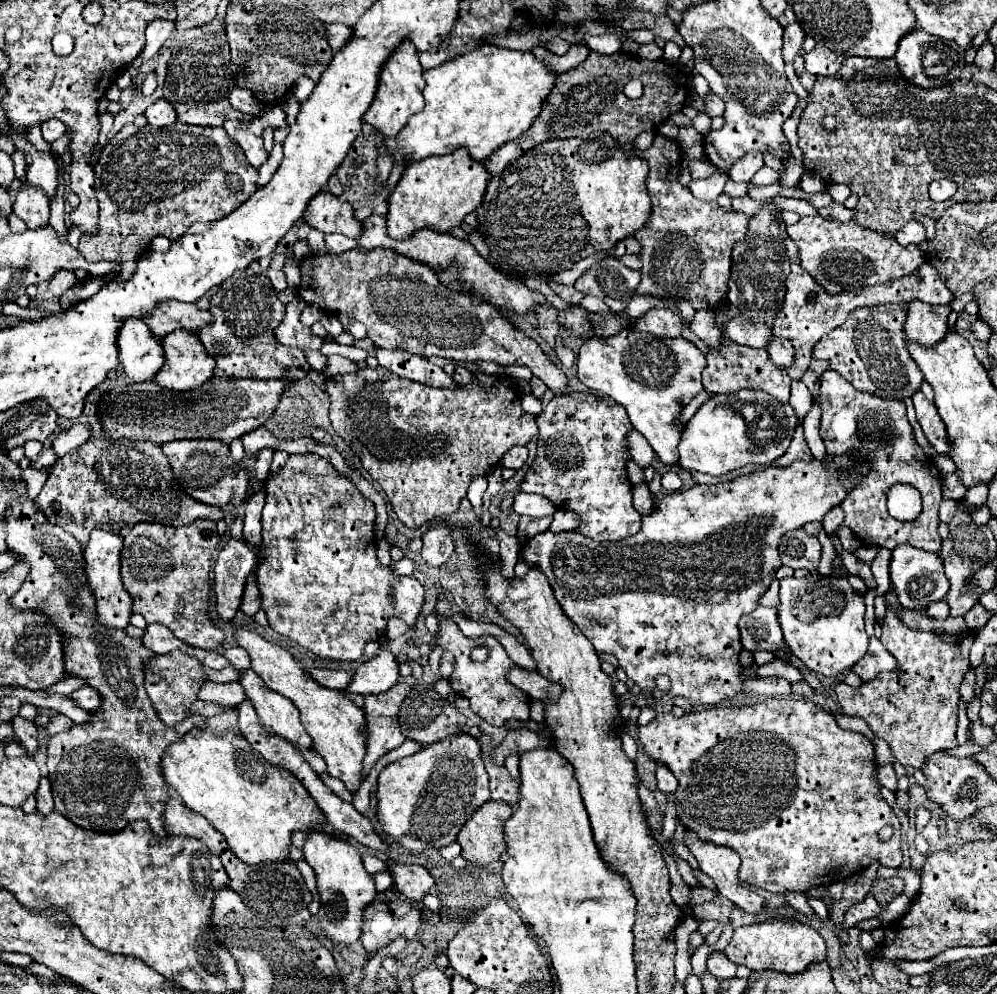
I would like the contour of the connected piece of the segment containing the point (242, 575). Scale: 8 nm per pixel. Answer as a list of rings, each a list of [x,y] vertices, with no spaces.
[[[230,539],[222,545],[214,563],[214,593],[216,613],[222,621],[232,621],[240,601],[246,577],[256,565],[258,547],[248,545],[244,539]]]

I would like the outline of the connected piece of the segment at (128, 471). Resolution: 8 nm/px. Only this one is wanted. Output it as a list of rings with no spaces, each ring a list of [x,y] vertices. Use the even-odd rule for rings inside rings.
[[[90,439],[78,449],[56,461],[36,503],[52,525],[60,525],[82,545],[88,543],[90,531],[104,529],[124,535],[124,527],[132,529],[142,521],[180,527],[184,513],[192,511],[186,523],[194,519],[224,519],[224,511],[208,507],[192,497],[174,479],[172,467],[158,443],[130,439]]]

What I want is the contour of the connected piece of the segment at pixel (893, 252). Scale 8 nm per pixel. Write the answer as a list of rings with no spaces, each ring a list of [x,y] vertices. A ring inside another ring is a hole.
[[[820,215],[800,217],[796,225],[790,225],[788,237],[798,245],[800,265],[808,271],[818,285],[822,285],[830,295],[842,291],[858,291],[868,285],[888,283],[892,279],[912,275],[924,263],[924,253],[916,245],[902,247],[894,237],[862,229],[854,221],[838,223],[828,221]],[[856,251],[856,253],[844,253]]]

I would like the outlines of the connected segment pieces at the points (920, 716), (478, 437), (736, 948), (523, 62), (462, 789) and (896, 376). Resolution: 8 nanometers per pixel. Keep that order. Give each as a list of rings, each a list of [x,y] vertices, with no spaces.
[[[886,609],[880,641],[898,659],[900,671],[880,673],[876,679],[852,689],[846,683],[834,687],[844,715],[862,717],[872,733],[884,739],[900,765],[922,769],[926,757],[956,747],[958,687],[970,669],[970,647],[974,635],[946,635],[914,631],[902,623],[896,611]]]
[[[364,367],[356,373],[334,375],[326,379],[326,393],[330,397],[332,429],[358,455],[362,467],[372,475],[372,479],[382,485],[396,517],[406,527],[414,529],[438,519],[442,513],[448,515],[458,511],[472,479],[488,475],[510,447],[526,445],[538,435],[534,415],[522,411],[520,393],[506,375],[474,375],[470,385],[458,389],[434,389],[398,377],[384,367]]]
[[[780,917],[780,919],[736,929],[732,941],[724,949],[724,955],[736,965],[746,965],[750,971],[772,969],[772,971],[794,975],[806,971],[812,963],[826,961],[826,945],[820,933],[810,925],[804,925],[796,919]]]
[[[488,43],[448,63],[442,63],[440,67],[424,71],[424,79],[426,79],[424,87],[426,107],[408,121],[408,125],[400,131],[400,135],[382,141],[382,147],[394,153],[396,163],[402,161],[404,155],[408,155],[410,161],[418,161],[430,155],[452,153],[452,149],[458,147],[468,147],[470,155],[476,157],[476,161],[484,161],[500,145],[520,137],[524,131],[530,129],[530,125],[542,111],[544,99],[556,85],[556,73],[550,71],[542,61],[538,61],[532,55],[532,51],[512,51]]]
[[[468,733],[450,735],[422,751],[386,765],[378,775],[378,819],[384,831],[408,851],[444,847],[456,841],[462,825],[490,799],[480,745]]]
[[[896,303],[856,307],[840,329],[824,335],[812,349],[812,359],[828,361],[830,369],[840,373],[858,391],[868,391],[882,399],[906,399],[912,397],[922,383],[922,373],[908,353],[904,341],[906,307]]]

